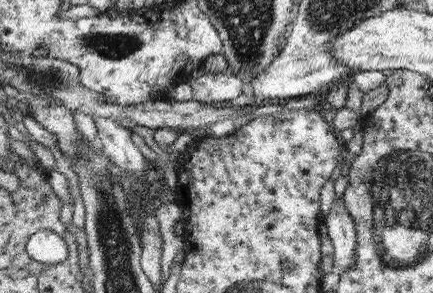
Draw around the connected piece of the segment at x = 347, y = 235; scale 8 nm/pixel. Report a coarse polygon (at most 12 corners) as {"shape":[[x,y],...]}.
{"shape":[[342,197],[325,225],[334,246],[333,268],[355,265],[355,223]]}

